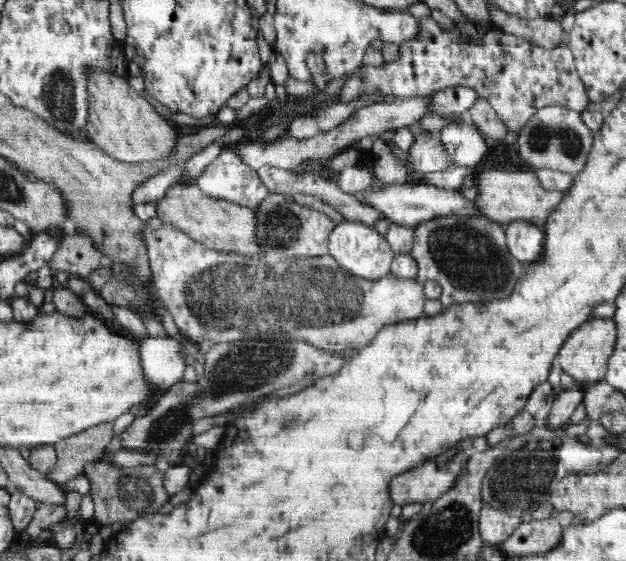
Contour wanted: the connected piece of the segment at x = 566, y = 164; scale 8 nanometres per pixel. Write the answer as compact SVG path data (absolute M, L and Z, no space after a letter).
M561 105L539 109L517 136L518 153L533 169L556 169L570 175L584 169L593 142L592 131L583 124L581 112Z

